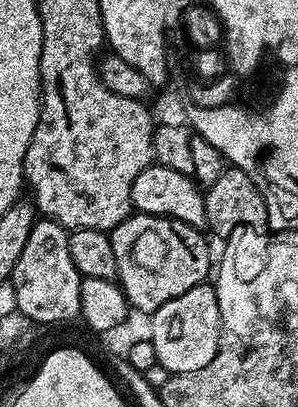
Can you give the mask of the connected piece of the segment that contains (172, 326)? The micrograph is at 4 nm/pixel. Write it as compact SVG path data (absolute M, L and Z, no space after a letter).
M212 283L200 284L187 290L187 294L179 294L179 298L171 298L171 302L163 302L159 310L152 312L151 320L151 339L157 363L170 374L203 370L203 366L215 358L217 347L220 346L221 315L217 305L217 289Z

